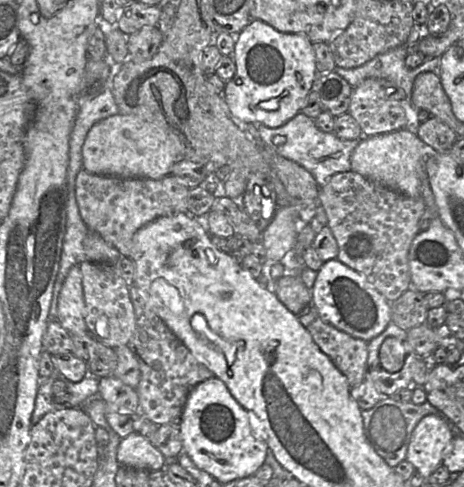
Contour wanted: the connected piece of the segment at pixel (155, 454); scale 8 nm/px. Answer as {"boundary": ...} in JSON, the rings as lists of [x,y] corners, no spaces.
{"boundary":[[[131,433],[121,438],[117,460],[120,467],[127,466],[141,470],[161,470],[167,463],[162,453],[138,433]]]}

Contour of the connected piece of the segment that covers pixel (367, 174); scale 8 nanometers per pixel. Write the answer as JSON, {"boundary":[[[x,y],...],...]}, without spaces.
{"boundary":[[[406,128],[385,134],[363,136],[351,154],[351,171],[410,198],[419,198],[420,181],[417,177],[417,164],[423,158],[427,158],[430,152],[437,151]]]}

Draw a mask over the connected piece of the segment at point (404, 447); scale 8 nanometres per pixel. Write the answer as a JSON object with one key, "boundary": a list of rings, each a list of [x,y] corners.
{"boundary":[[[391,396],[383,397],[374,407],[362,410],[361,413],[367,440],[391,468],[395,468],[406,459],[412,433],[419,421],[427,415],[441,415],[441,412],[428,401],[418,405],[411,401],[400,402]]]}

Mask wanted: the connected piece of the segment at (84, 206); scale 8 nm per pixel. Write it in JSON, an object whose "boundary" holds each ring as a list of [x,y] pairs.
{"boundary":[[[81,169],[76,177],[76,201],[82,220],[89,230],[98,233],[107,243],[115,247],[123,257],[132,257],[133,238],[136,232],[160,217],[188,213],[189,188],[180,178],[168,175],[161,179],[119,178],[95,175]]]}

